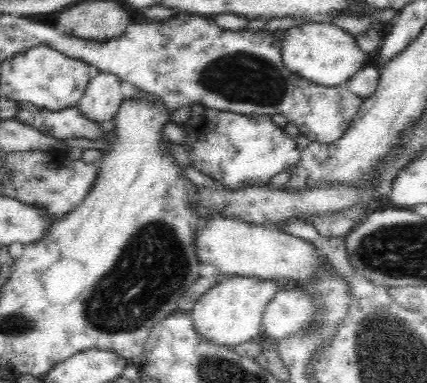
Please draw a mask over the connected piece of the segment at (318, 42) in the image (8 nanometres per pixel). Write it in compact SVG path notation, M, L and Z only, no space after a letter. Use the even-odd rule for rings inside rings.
M328 21L321 24L304 22L288 29L281 41L281 53L289 71L326 87L347 83L356 71L364 67L367 59L354 36Z

